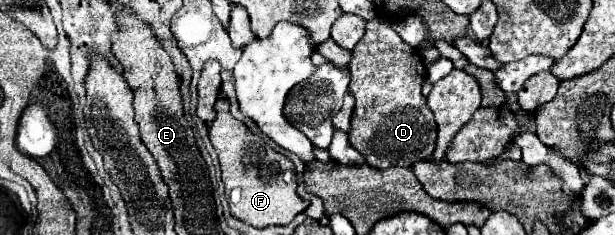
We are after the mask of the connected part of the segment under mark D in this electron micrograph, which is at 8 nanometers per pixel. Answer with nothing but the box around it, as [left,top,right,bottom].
[348,17,436,169]

